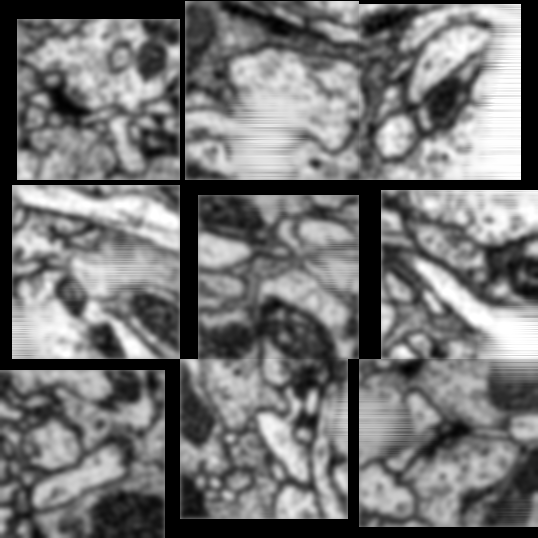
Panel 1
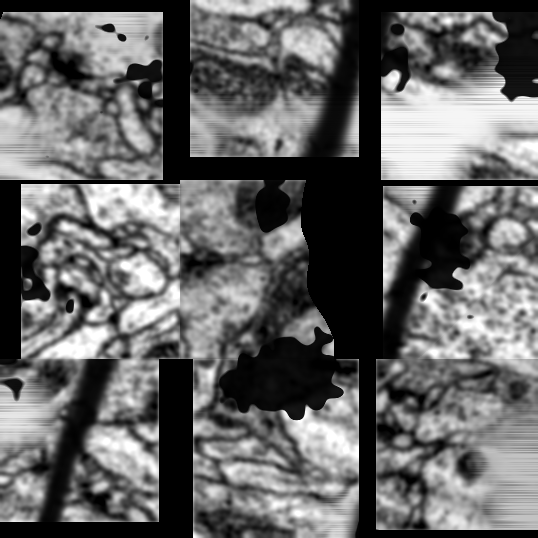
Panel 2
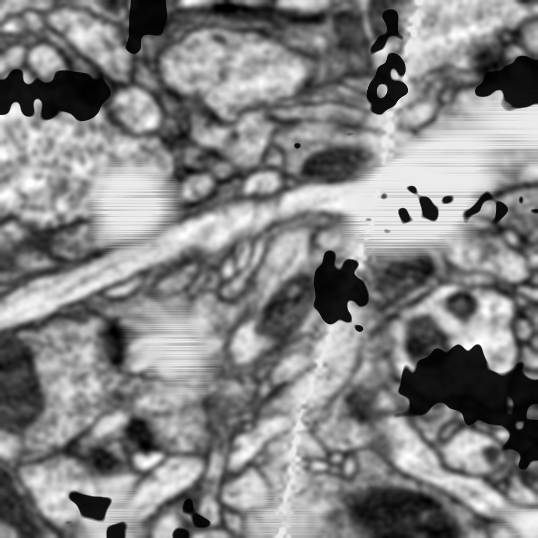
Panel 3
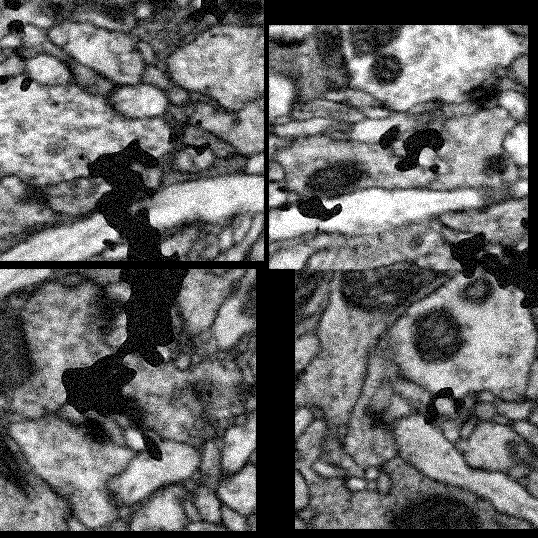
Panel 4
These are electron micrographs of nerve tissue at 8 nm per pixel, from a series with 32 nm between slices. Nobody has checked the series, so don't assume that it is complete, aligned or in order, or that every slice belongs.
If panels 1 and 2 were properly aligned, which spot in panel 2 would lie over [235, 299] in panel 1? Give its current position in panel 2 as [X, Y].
[260, 44]

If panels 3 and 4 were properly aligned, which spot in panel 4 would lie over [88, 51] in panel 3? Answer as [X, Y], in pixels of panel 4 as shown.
[90, 60]

